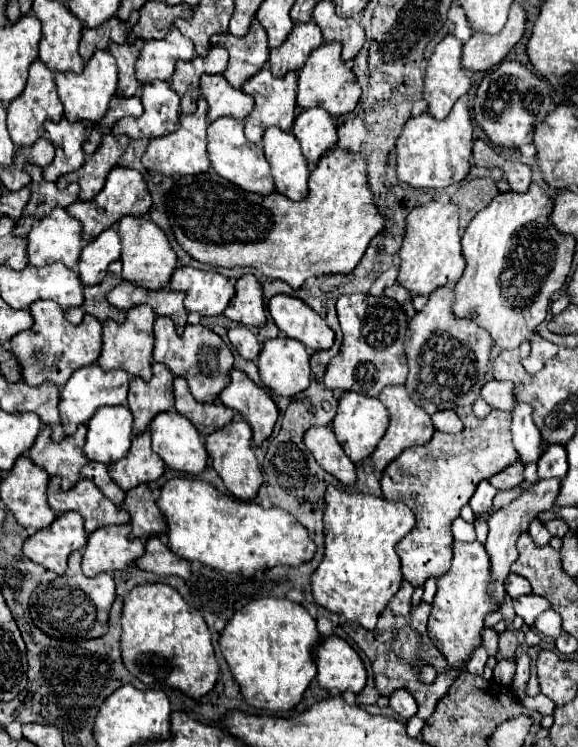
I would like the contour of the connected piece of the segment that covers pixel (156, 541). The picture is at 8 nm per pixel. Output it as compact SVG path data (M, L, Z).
M149 537L143 557L137 561L143 571L153 571L157 575L179 575L183 579L191 577L191 563L177 557L161 537Z

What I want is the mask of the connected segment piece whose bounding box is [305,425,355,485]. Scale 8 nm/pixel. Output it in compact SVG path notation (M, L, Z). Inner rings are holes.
M331 425L311 427L309 433L305 433L305 445L325 471L329 471L345 485L355 483L355 465L341 449Z

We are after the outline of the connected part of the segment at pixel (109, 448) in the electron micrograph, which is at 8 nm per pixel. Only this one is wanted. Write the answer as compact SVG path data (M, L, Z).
M125 405L119 407L99 407L99 411L93 415L93 419L87 423L87 443L85 443L85 455L91 461L99 463L113 463L127 455L131 441L133 441L133 415Z

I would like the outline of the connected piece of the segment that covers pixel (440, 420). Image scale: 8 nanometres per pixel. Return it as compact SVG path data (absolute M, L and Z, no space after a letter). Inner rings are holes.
M439 411L431 419L433 419L435 429L439 429L443 433L459 433L463 429L463 423L455 411Z

